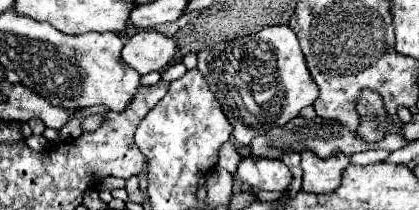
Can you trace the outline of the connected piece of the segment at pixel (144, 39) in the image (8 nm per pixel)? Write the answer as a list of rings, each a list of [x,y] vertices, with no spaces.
[[[145,29],[125,43],[121,57],[129,67],[147,75],[151,71],[163,71],[173,61],[175,51],[177,45],[173,39],[153,29]]]

